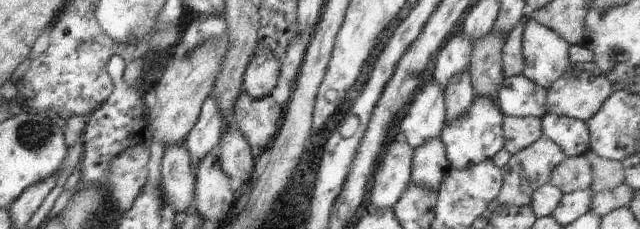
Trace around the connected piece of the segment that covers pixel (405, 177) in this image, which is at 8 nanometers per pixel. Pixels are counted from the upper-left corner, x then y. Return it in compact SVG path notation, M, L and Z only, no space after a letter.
M407 141L390 143L382 162L376 165L372 175L369 205L371 209L393 209L402 197L404 189L412 182L411 163L413 158L411 145Z

